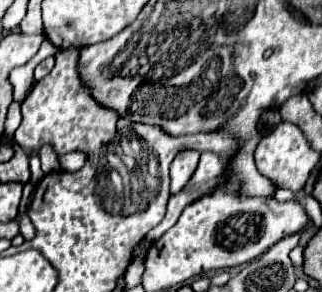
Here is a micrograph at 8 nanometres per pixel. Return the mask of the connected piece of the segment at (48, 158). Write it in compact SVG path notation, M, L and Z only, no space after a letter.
M44 145L40 149L40 159L42 159L42 171L44 173L52 173L52 171L60 171L60 165L58 165L58 155L52 151L50 145Z

